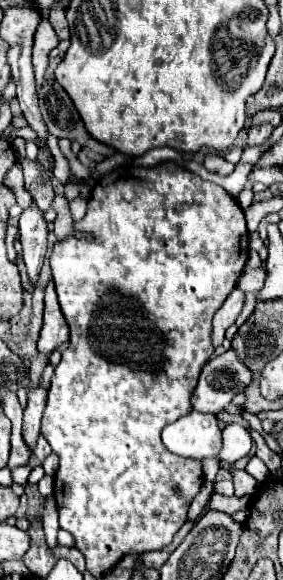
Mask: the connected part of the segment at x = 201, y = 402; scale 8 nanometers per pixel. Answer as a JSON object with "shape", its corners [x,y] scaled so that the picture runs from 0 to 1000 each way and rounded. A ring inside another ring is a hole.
{"shape":[[[802,603],[717,631],[675,683],[682,707],[774,714],[795,707],[795,700],[809,700],[830,679],[866,672],[880,659],[887,641],[859,631],[830,603]]]}

